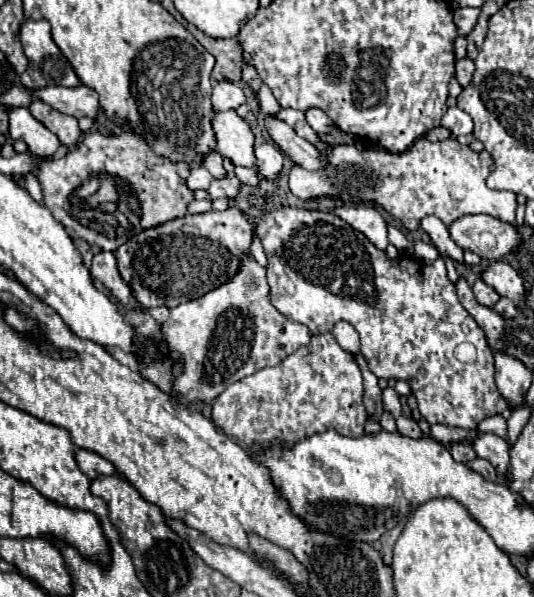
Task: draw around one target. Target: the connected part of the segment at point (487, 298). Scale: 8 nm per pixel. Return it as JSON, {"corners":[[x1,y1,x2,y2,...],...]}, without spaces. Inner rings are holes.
{"corners":[[477,279,477,281,475,281,473,293,475,293,477,301,479,301,481,305,485,305,485,307,493,307,493,305,499,301,499,293,497,293,491,285,487,285,483,279]]}

